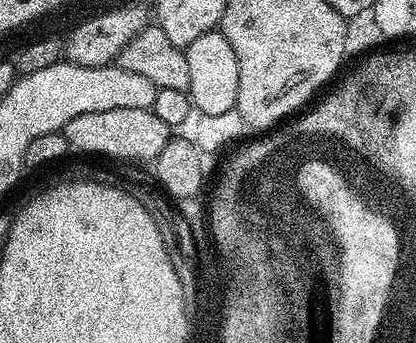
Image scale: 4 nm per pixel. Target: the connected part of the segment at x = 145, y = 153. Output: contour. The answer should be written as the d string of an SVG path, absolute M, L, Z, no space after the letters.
M120 107L112 111L76 115L76 119L67 123L64 132L75 154L95 153L98 157L111 157L114 161L148 161L148 163L156 161L172 138L172 127L168 123L156 119L153 111L136 107Z

